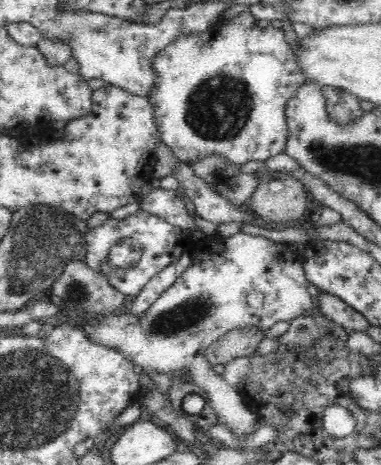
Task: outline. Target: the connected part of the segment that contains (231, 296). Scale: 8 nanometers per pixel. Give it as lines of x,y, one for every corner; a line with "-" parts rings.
237,232
229,238
216,233
203,240
193,253
193,262
159,298
142,314
141,317
121,313
108,317
86,316
82,329
95,344
118,350
134,366
141,366
143,380
154,385
155,372
163,374
191,374
189,382
201,387
206,393
206,400
212,410
219,416
219,424
227,426
234,436
247,436
253,432
258,416
245,404
243,397
229,385
222,376
215,373
211,363
205,357
205,350
223,334
233,328
262,328
267,332
277,322
293,320
298,316
315,312
317,303
309,293
309,282
306,279
302,259
298,252
293,252
290,245
272,242
263,236
251,236

